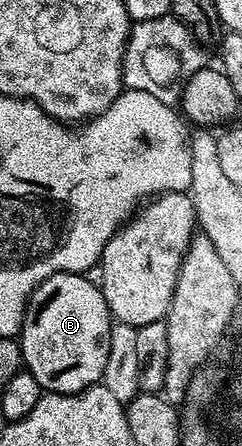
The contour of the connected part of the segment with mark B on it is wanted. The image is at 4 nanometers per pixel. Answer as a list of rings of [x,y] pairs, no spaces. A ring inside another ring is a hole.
[[[61,271],[58,275],[47,277],[47,281],[32,291],[29,303],[25,306],[25,320],[21,323],[19,332],[24,370],[32,373],[35,381],[39,381],[42,392],[54,395],[77,395],[88,387],[98,386],[107,369],[114,322],[100,286],[94,280],[92,283],[84,274],[71,271]]]

